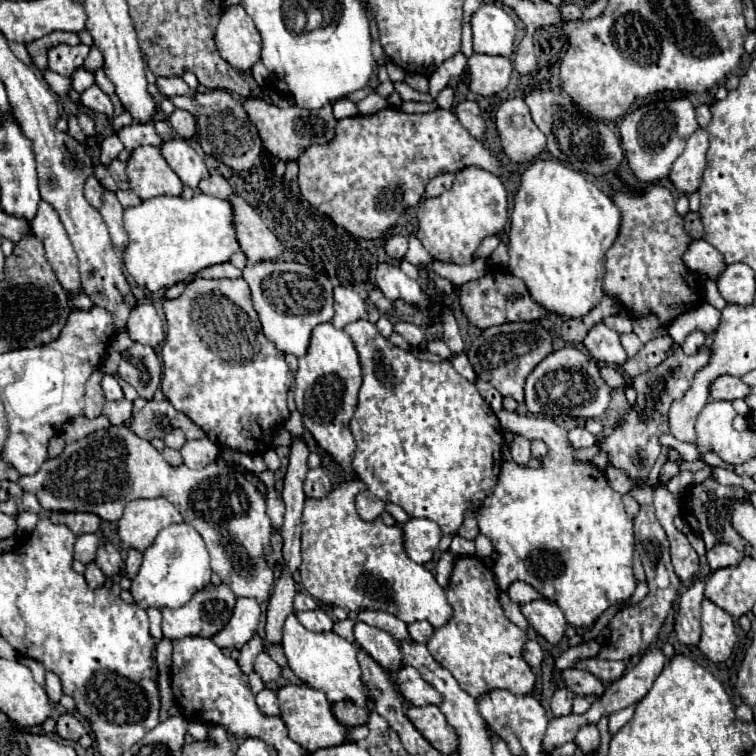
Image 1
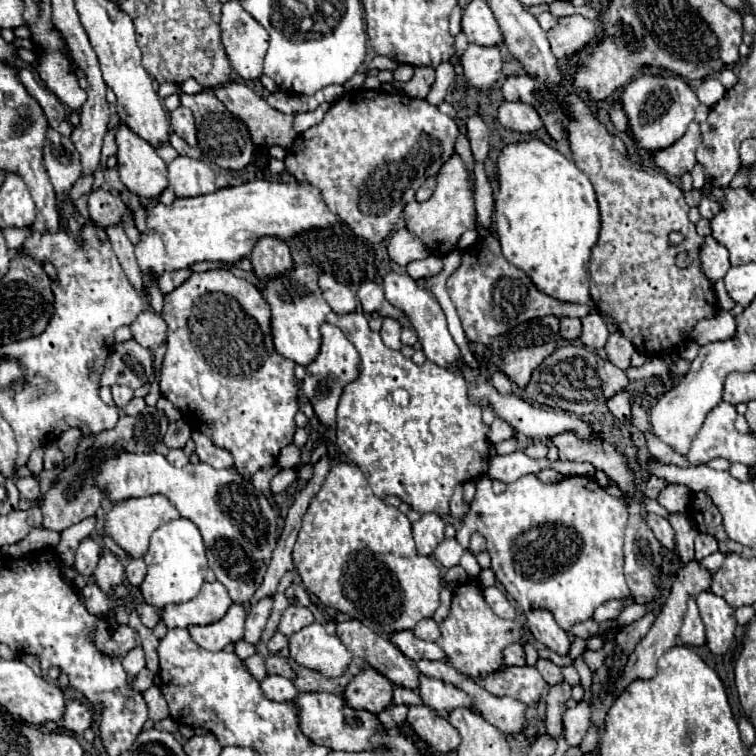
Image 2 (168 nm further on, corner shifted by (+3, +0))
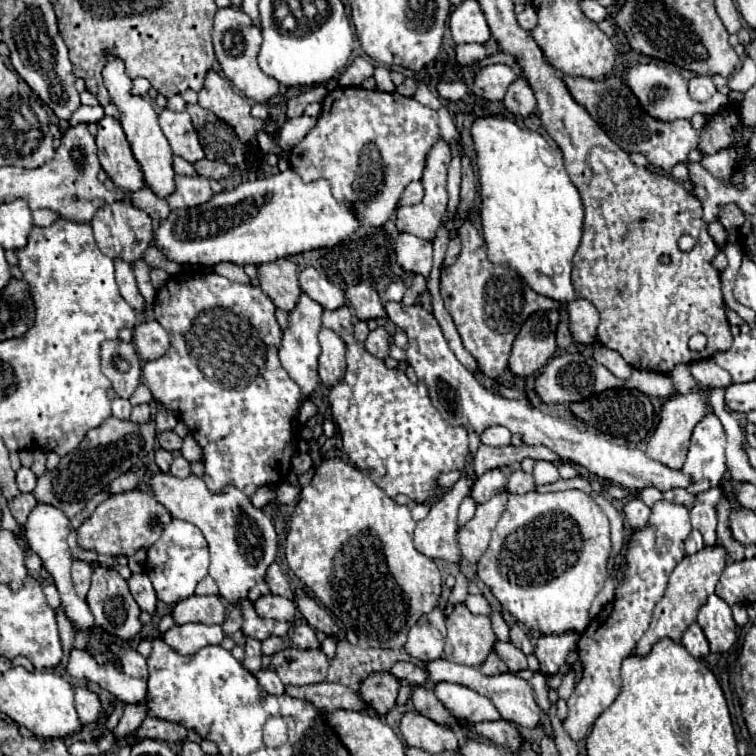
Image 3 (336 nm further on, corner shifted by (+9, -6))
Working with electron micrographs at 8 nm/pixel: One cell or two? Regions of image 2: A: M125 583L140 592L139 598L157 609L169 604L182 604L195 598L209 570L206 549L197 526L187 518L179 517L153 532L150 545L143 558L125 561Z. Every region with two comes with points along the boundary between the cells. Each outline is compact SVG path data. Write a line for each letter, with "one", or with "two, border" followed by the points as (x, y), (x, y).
A: two, border (143, 558), (145, 573), (137, 589)

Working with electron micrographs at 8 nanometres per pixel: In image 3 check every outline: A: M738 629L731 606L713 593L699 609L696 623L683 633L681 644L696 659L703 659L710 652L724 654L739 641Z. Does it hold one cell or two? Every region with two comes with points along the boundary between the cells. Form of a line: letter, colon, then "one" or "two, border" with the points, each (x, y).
A: two, border (696, 622), (707, 640), (710, 651)

